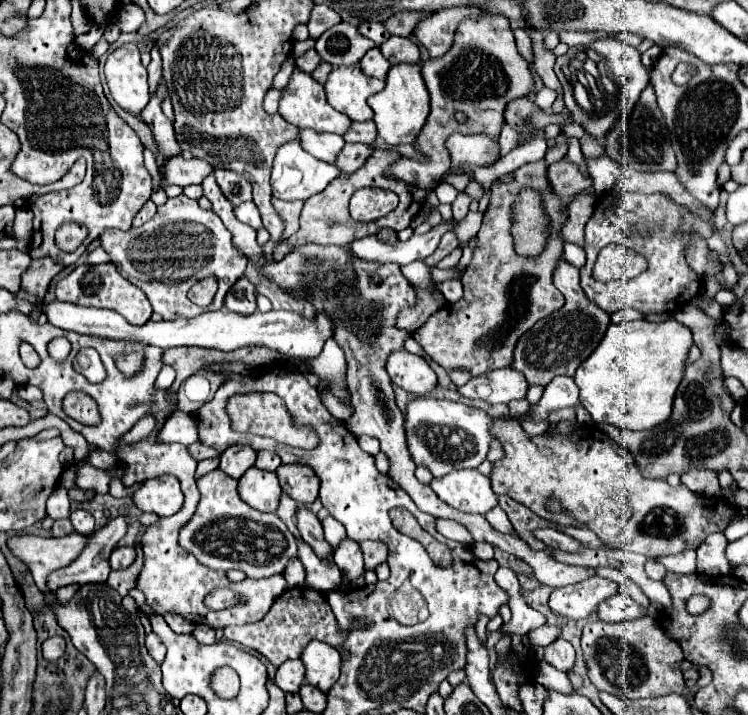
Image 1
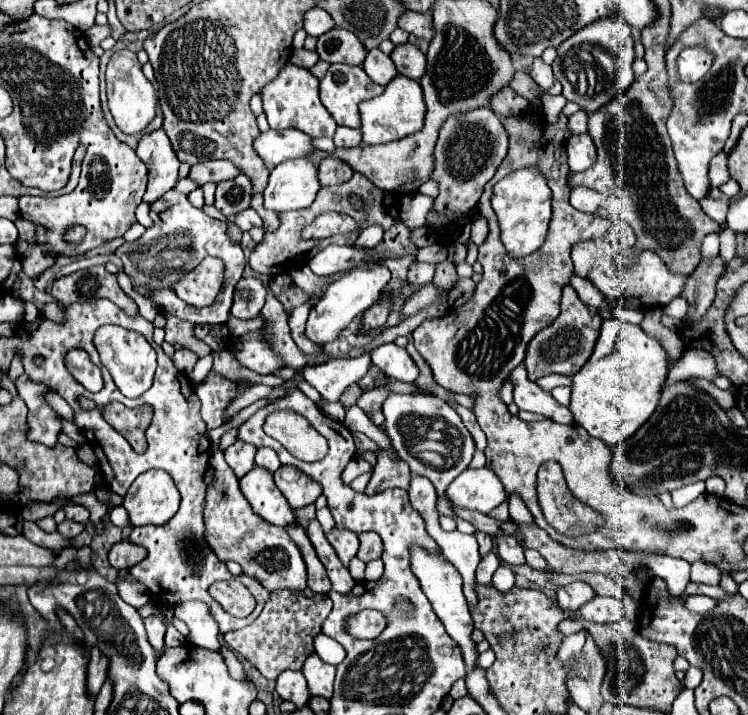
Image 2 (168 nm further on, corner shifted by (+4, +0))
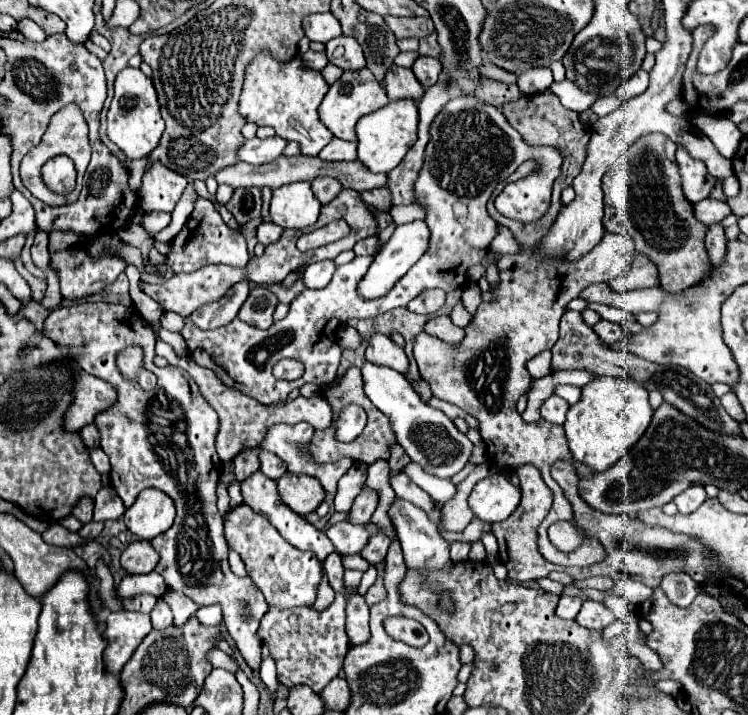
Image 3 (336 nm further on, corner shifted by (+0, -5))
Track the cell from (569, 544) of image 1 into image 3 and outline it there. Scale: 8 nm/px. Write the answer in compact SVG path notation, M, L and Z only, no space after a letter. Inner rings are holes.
M409 462L403 472L421 488L425 490L435 502L447 502L451 496L453 496L453 490L455 490L455 484L451 480L441 480L441 478L435 478L435 476L429 476L423 468L419 468L419 464L415 462Z

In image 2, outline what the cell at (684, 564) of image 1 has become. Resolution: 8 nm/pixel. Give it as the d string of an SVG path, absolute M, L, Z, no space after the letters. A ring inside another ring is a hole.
M643 555L643 563L661 579L667 581L669 593L673 597L681 597L685 591L685 585L689 583L689 569L691 565L683 559L673 559L667 555Z

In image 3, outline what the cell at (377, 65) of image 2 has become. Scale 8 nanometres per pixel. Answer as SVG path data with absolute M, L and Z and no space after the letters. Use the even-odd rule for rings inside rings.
M393 66L385 76L385 86L387 86L389 100L401 100L401 98L421 100L421 96L425 94L423 86L419 84L419 80L409 68Z

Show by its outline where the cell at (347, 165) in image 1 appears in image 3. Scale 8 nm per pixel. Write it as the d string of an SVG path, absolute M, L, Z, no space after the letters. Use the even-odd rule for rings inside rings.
M319 178L315 182L311 182L311 188L313 188L313 194L315 198L321 202L321 204L327 204L331 202L339 192L341 192L341 182L335 180L335 178Z

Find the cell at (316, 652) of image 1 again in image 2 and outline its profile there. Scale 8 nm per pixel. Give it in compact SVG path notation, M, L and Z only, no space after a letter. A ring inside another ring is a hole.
M317 653L307 655L305 663L303 663L303 675L309 683L309 691L311 695L319 695L325 699L331 699L333 695L333 679L335 679L335 667L323 663Z

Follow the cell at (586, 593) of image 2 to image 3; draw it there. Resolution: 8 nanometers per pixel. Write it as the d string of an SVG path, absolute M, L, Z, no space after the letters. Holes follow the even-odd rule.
M561 596L559 604L557 604L557 616L559 618L575 618L579 608L581 608L583 600L575 598L575 596Z

